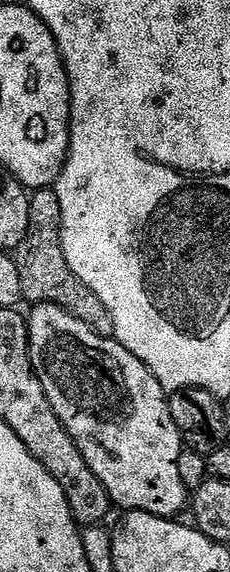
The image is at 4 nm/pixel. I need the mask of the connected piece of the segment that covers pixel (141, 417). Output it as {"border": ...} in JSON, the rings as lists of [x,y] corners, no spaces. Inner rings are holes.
{"border":[[[40,303],[27,315],[31,365],[51,401],[51,409],[75,441],[91,473],[105,486],[110,500],[121,509],[146,511],[161,518],[173,519],[187,507],[187,488],[179,477],[179,457],[183,450],[181,430],[171,417],[166,388],[154,377],[143,361],[100,330],[75,318],[53,303]]]}

